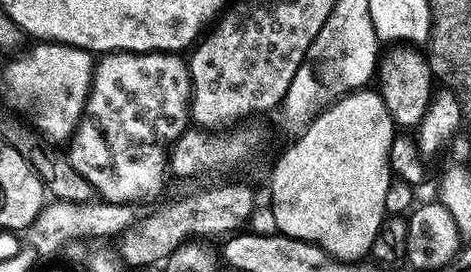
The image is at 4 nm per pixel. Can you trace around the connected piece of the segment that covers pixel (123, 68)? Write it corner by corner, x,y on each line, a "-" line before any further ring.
115,52
101,55
97,59
94,68
94,79
90,82
90,95
86,98
86,112
76,131
76,143
78,146
69,147
70,155
68,161
72,168
76,170
91,185
93,193
97,195
103,203
114,203
116,205
137,204
145,198
150,198
153,194
158,194
162,190
162,185
166,182
168,175
168,154
162,151
166,145
177,143
180,135
185,134
188,129
188,101
190,98
190,67
187,59
178,52
159,52
156,54
128,54
125,52

